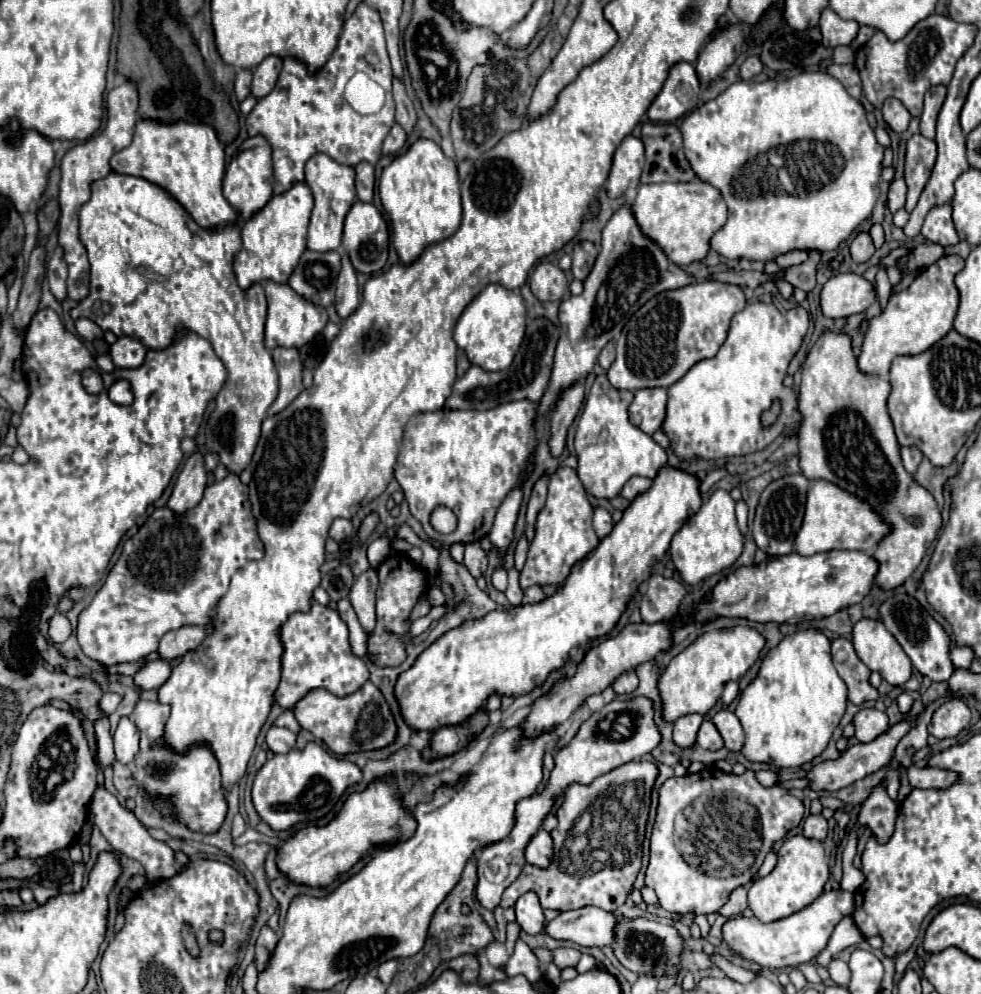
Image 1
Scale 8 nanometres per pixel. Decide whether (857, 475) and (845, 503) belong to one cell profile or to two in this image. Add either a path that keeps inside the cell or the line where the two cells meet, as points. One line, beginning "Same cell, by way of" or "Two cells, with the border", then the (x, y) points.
Two cells, with the border (812, 482), (817, 480), (832, 482), (835, 486), (845, 490), (845, 492), (866, 502), (873, 512), (879, 514), (881, 520)

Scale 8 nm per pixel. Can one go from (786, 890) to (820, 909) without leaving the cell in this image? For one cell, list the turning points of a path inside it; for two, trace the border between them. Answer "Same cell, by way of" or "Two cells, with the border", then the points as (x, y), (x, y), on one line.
Two cells, with the border (754, 915), (761, 922), (775, 922), (775, 920), (787, 918), (787, 916), (803, 910), (809, 904), (813, 904), (824, 892)

